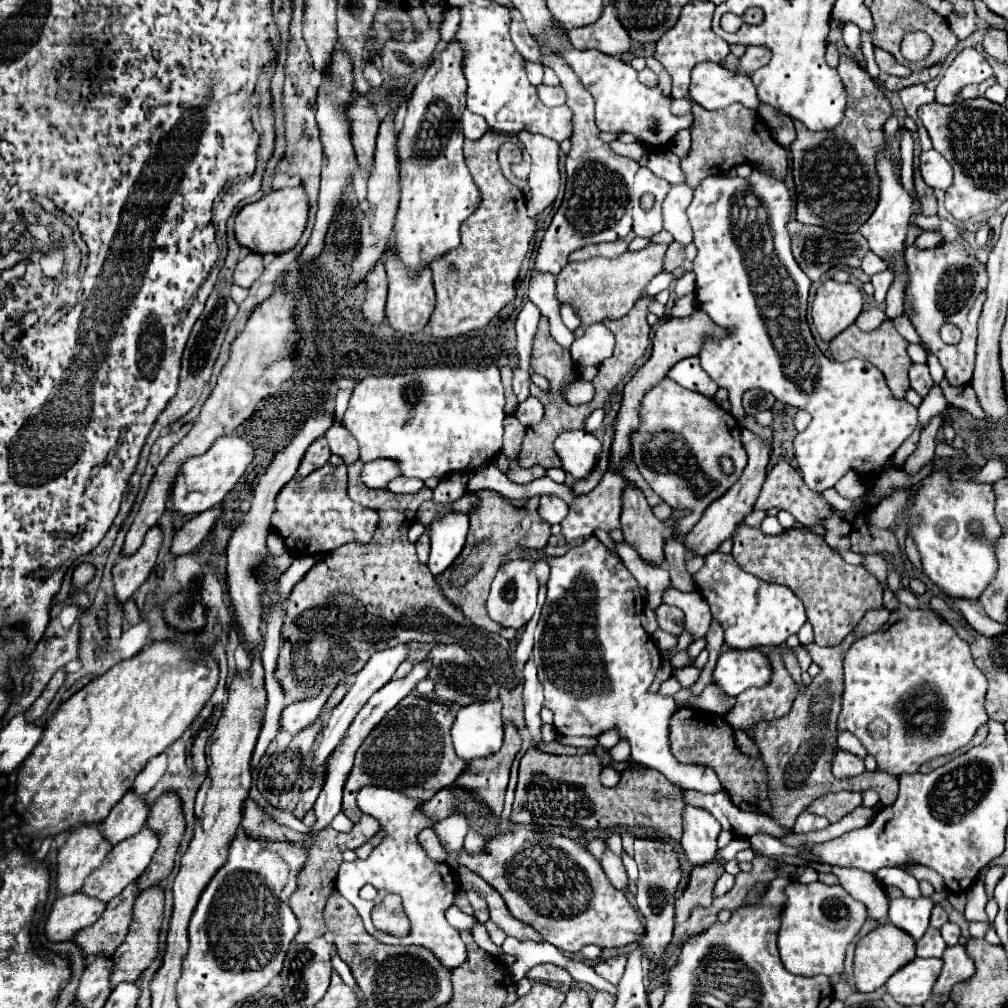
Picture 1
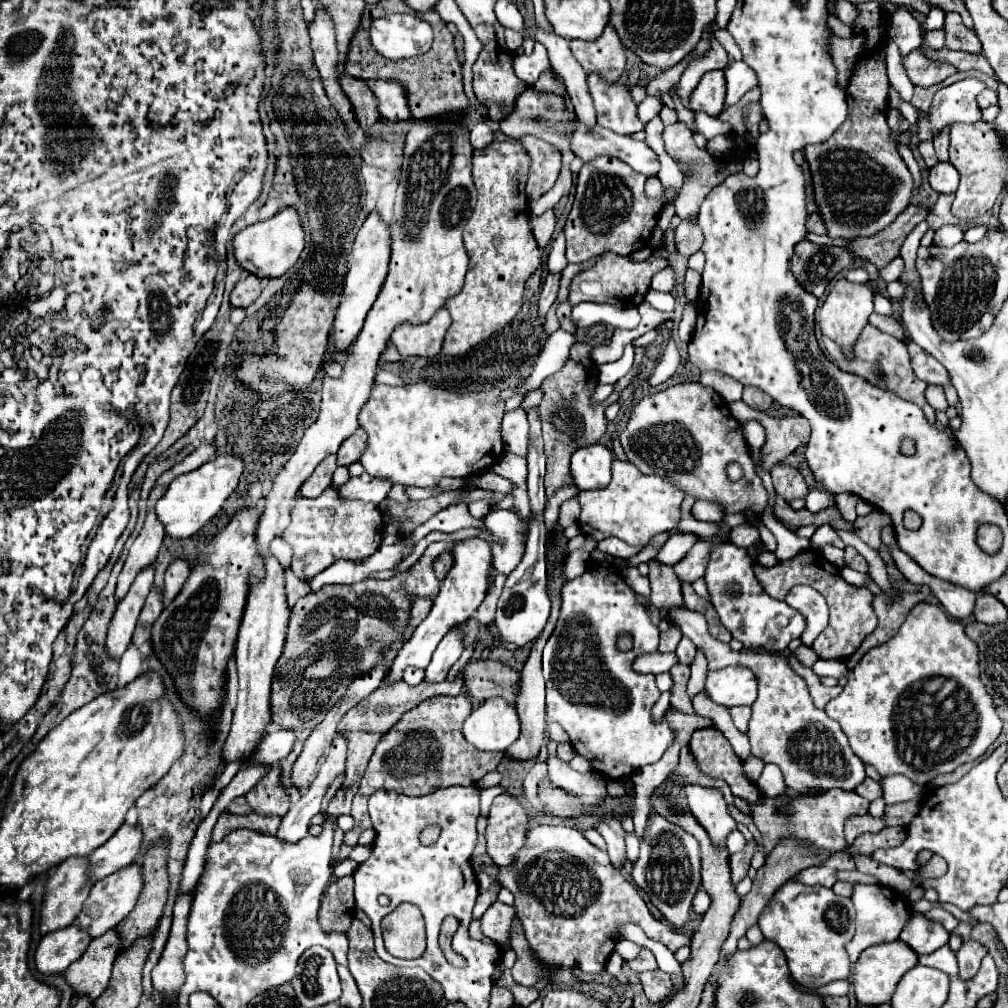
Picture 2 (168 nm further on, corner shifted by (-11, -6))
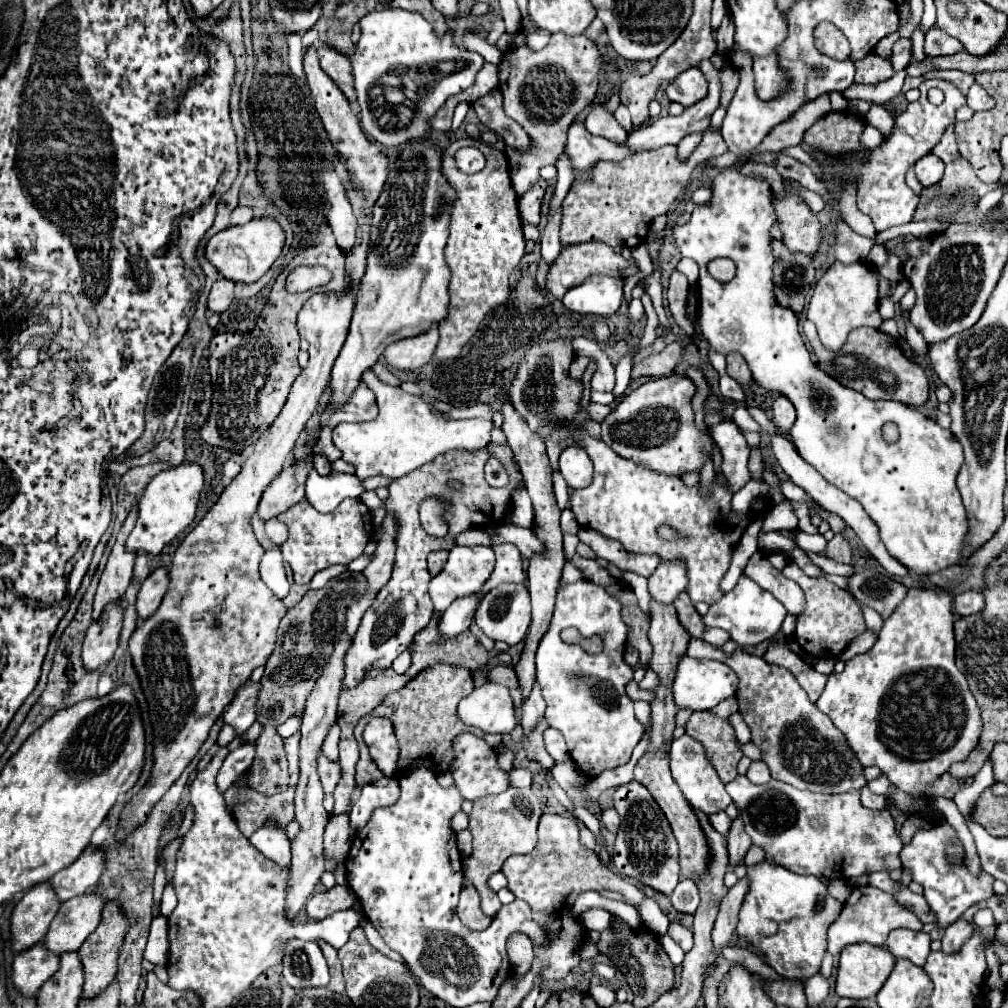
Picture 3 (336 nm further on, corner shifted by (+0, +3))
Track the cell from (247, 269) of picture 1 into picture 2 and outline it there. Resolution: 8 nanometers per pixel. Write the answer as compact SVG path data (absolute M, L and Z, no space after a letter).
M246 275L232 289L230 305L232 307L248 307L258 299L258 295L260 295L260 279L256 279L252 275Z

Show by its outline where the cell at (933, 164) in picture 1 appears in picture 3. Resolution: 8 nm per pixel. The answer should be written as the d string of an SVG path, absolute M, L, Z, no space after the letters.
M925 154L915 162L915 174L923 186L933 186L943 178L943 160L935 154Z

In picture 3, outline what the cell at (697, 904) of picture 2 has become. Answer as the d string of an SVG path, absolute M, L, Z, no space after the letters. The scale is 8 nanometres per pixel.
M681 880L675 888L675 894L671 896L671 904L675 910L685 912L685 914L695 914L699 906L699 888L695 882Z

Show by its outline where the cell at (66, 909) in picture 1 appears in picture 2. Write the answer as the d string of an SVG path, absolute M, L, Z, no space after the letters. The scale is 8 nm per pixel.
M76 923L42 937L34 953L36 969L42 975L62 975L70 963L80 959L88 943L90 937Z

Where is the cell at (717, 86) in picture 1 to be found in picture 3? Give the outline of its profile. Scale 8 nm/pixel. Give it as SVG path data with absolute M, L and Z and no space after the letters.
M689 68L679 74L667 86L667 96L671 102L679 102L685 108L699 102L707 94L707 80L699 68Z

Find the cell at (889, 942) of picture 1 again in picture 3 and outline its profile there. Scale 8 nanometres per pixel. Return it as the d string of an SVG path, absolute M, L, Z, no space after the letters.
M853 944L845 946L839 960L835 992L843 998L871 998L875 996L895 964L893 954L885 946Z

